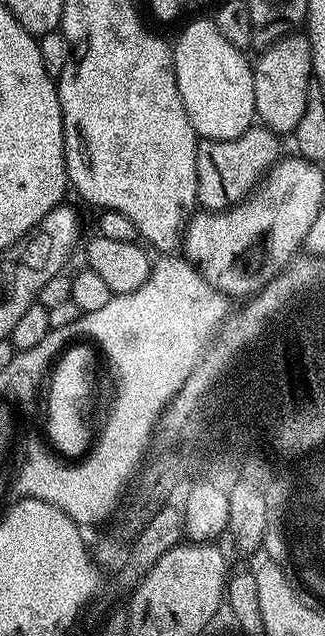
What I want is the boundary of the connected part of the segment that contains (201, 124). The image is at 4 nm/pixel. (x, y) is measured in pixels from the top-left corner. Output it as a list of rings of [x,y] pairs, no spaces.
[[[209,18],[191,21],[178,34],[172,50],[179,98],[198,137],[234,140],[248,132],[255,120],[255,86],[250,61],[245,61],[246,53],[231,46]]]

